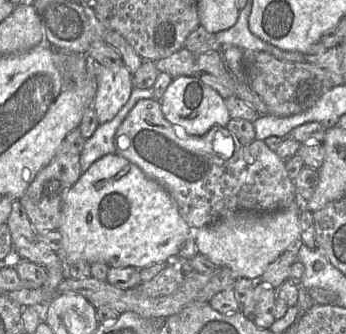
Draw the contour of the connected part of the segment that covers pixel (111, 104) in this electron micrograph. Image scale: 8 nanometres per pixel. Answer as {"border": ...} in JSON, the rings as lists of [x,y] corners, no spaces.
{"border":[[[96,65],[97,91],[93,103],[100,124],[111,121],[128,102],[133,90],[132,73],[125,66],[112,70]]]}

